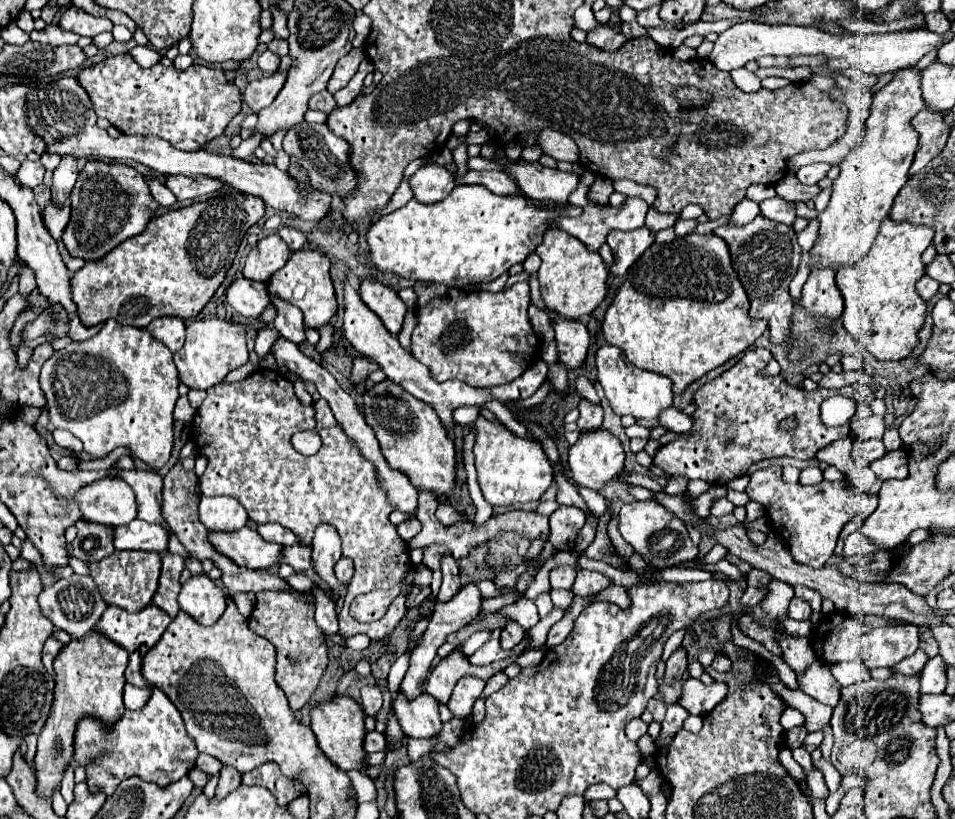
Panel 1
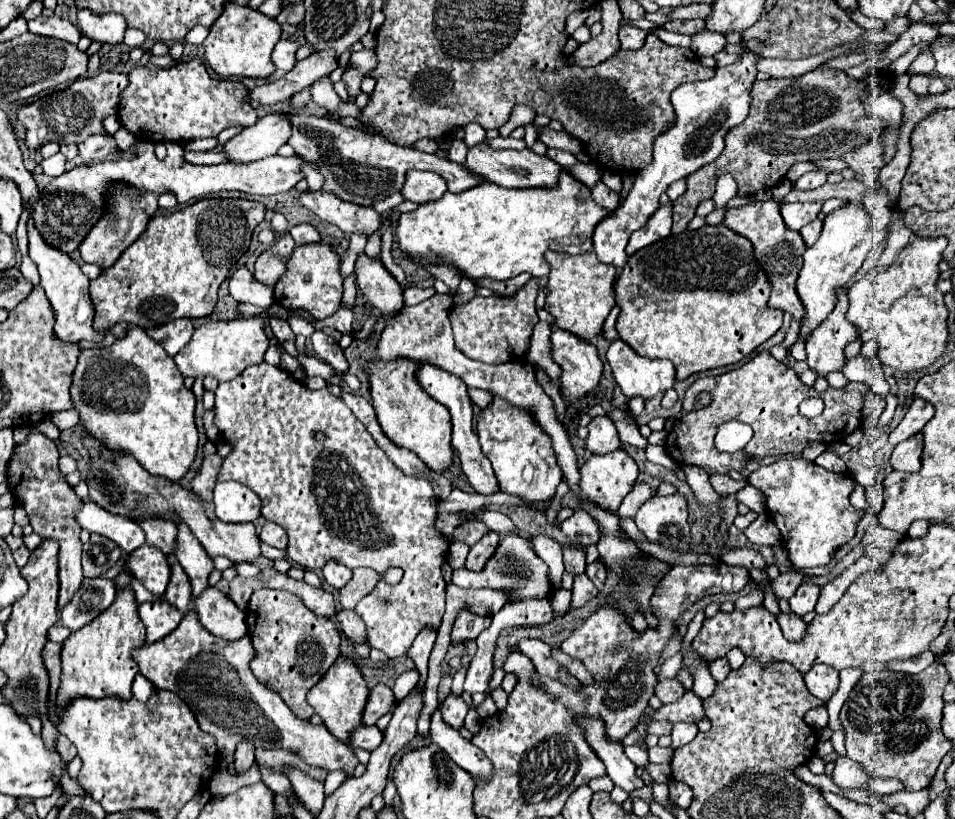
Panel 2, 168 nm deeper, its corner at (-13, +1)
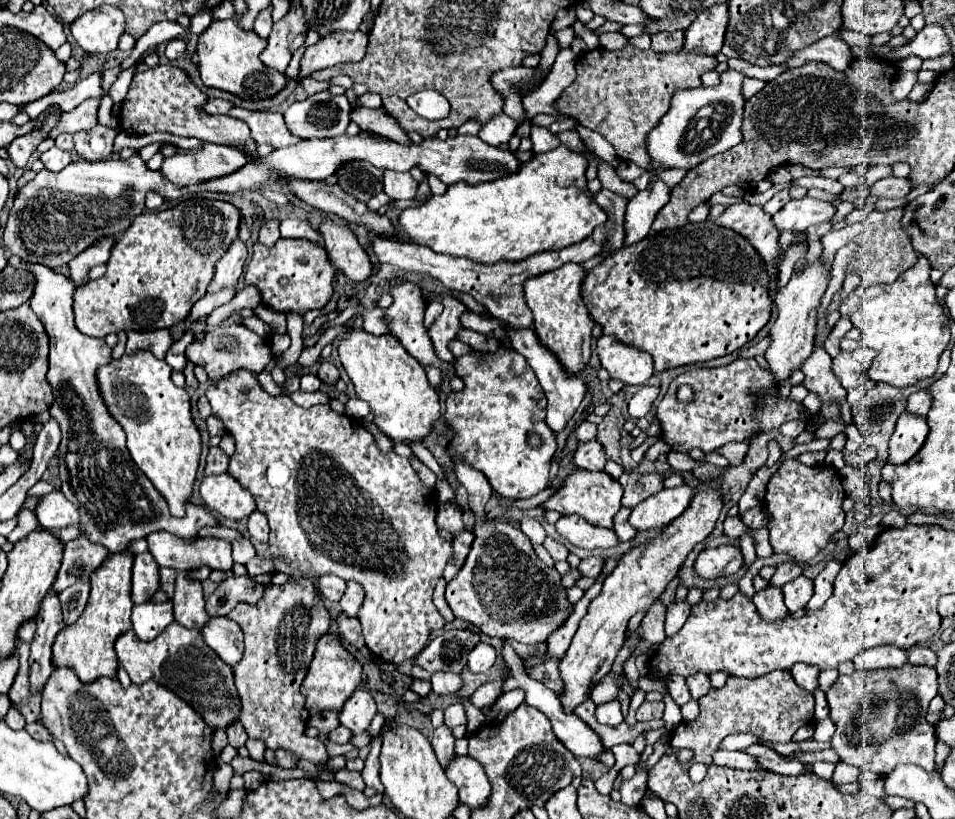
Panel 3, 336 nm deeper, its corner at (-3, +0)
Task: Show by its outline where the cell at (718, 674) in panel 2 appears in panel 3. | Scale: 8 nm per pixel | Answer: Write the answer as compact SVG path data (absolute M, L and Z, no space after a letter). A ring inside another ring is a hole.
M695 673L695 675L687 677L687 685L689 685L689 691L691 691L693 699L703 697L711 689L711 681L709 681L707 673Z

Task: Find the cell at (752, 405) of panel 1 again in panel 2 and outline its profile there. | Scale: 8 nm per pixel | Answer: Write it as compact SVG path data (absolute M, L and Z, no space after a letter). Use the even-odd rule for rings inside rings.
M767 350L759 352L755 358L745 362L743 366L725 372L721 376L707 376L699 378L685 390L683 398L683 416L675 420L673 430L669 432L665 440L665 448L669 456L677 464L693 464L701 466L709 474L727 474L729 468L743 468L747 464L747 454L753 458L765 458L765 456L779 456L779 454L801 454L803 446L813 440L821 440L825 444L841 442L845 436L849 436L853 430L857 430L861 422L861 406L863 406L863 396L869 388L863 388L863 384L849 384L845 390L835 390L829 388L825 392L815 392L813 388L805 386L799 376L777 362ZM707 390L713 396L711 406L703 410L695 410L693 402L695 396ZM817 396L825 402L825 410L817 418L805 418L799 414L797 406L805 400ZM727 420L741 420L753 428L753 438L749 444L733 454L723 454L717 452L713 438L717 432L717 426L727 422Z

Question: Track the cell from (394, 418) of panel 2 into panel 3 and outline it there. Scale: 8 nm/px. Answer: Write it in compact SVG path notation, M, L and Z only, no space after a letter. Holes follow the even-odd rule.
M353 329L351 333L347 333L347 337L341 341L339 345L339 359L343 363L343 369L347 371L349 379L355 385L357 397L365 399L371 407L373 413L373 423L393 441L397 443L421 443L423 439L427 439L433 431L435 421L439 421L441 417L441 407L439 407L439 397L433 391L431 383L427 381L427 373L425 369L413 359L409 357L409 353L401 347L401 343L397 343L397 339L393 341L393 335L371 335L363 329Z

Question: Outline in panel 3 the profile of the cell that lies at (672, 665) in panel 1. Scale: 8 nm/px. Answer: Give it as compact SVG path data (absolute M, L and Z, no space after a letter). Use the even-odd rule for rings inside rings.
M643 701L643 705L637 709L637 721L661 719L663 717L663 709L665 709L663 701Z

